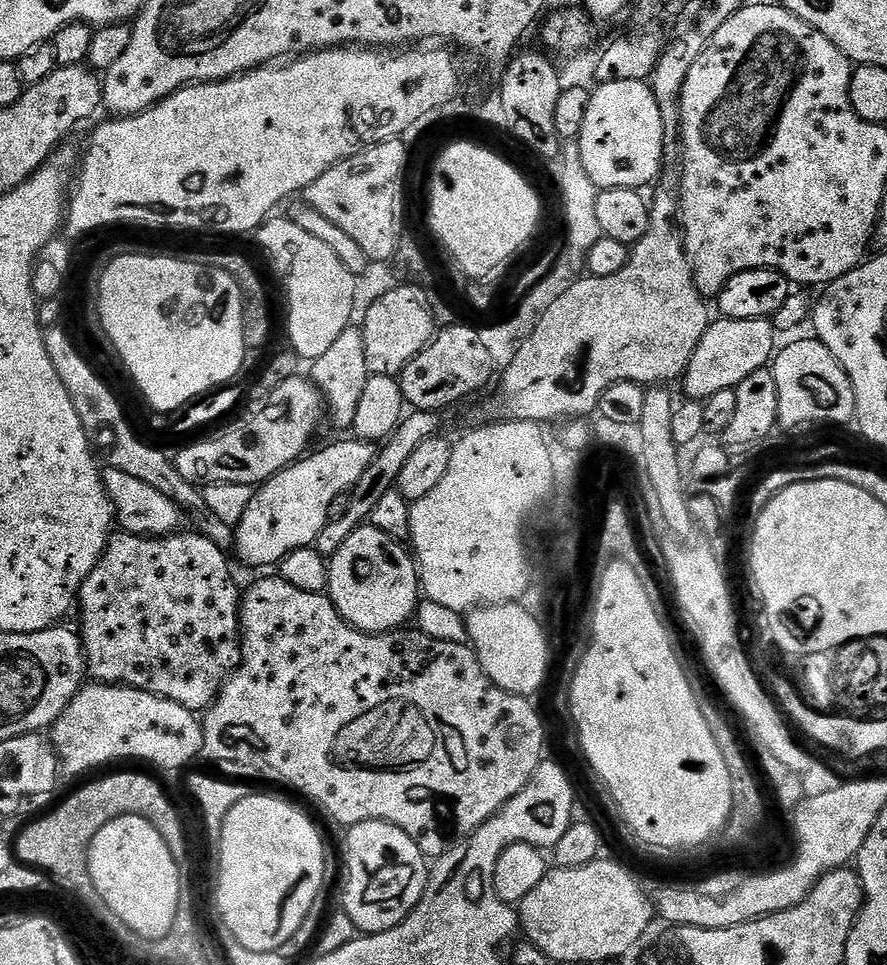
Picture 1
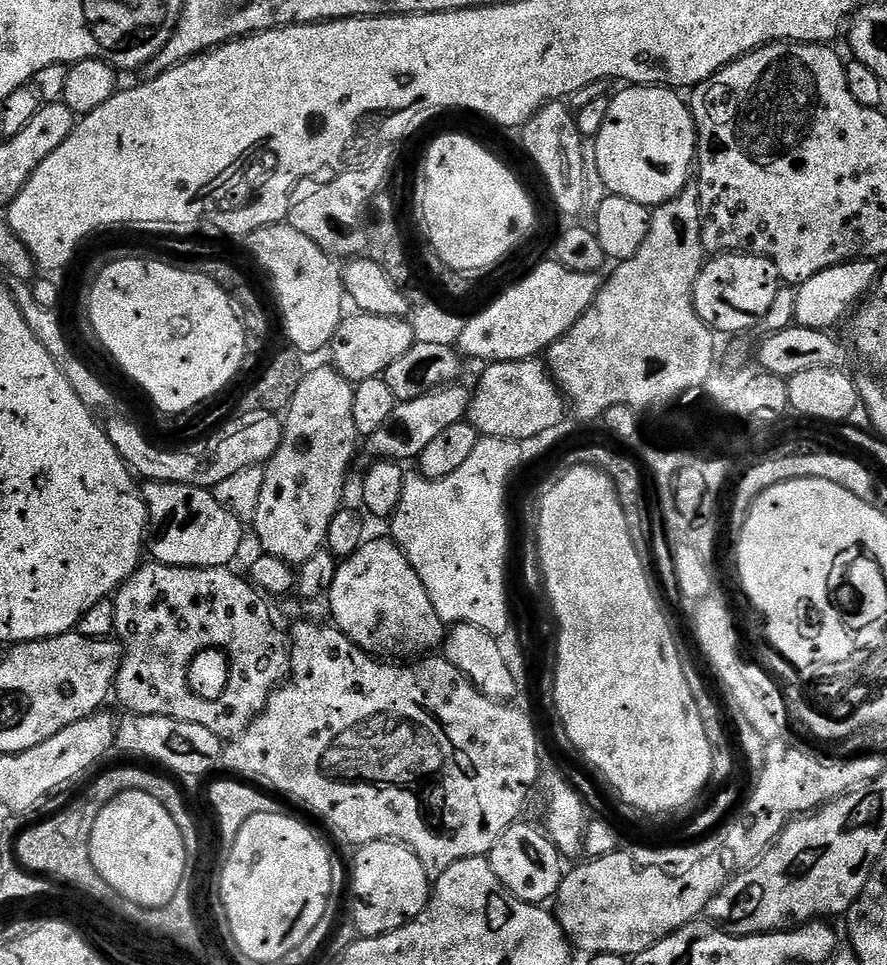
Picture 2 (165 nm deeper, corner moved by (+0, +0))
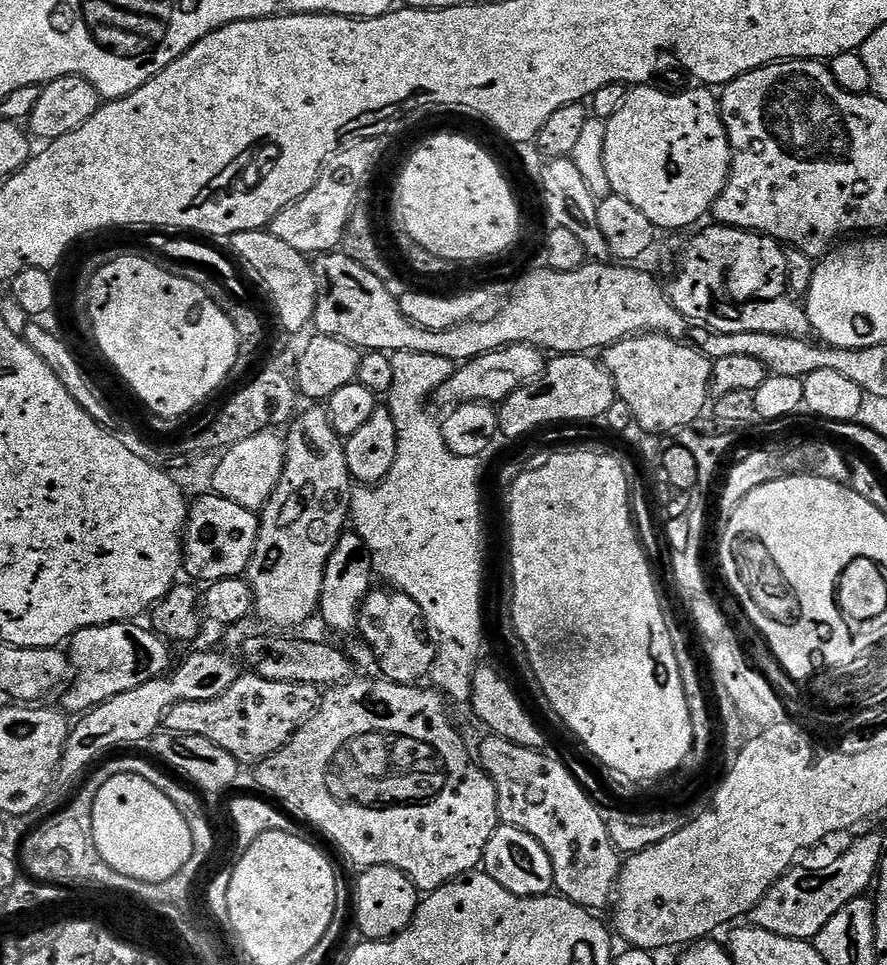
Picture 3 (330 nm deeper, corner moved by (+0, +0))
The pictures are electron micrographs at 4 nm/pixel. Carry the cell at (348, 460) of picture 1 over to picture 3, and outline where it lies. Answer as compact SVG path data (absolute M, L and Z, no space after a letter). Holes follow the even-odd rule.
M506 344L496 352L487 352L461 363L456 373L440 387L435 399L447 406L458 404L491 404L499 406L514 390L533 384L540 378L546 367L543 351L529 344Z

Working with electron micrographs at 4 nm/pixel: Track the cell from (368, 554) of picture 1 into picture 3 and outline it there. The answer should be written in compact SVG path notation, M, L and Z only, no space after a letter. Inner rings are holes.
M381 588L382 590L371 591L359 613L358 632L365 642L377 653L377 661L381 675L396 684L417 683L422 676L427 677L431 673L433 662L436 660L437 648L432 635L428 630L421 607L404 592Z

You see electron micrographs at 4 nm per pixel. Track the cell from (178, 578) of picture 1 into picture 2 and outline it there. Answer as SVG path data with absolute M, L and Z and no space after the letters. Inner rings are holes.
M155 562L141 563L136 573L122 587L116 589L114 593L114 601L116 605L112 608L112 624L116 627L115 639L118 641L119 647L122 649L120 657L120 669L116 675L114 685L114 700L117 700L125 709L125 713L134 716L161 716L162 718L174 718L178 722L194 722L194 726L206 726L206 730L210 730L210 734L214 734L221 742L232 740L236 736L241 736L243 732L250 726L250 722L257 714L264 709L266 702L272 696L277 688L281 687L289 679L292 671L292 654L290 651L289 641L282 633L276 629L276 624L272 621L272 612L268 609L269 601L247 579L244 580L236 572L231 572L231 567L223 568L175 568L169 564L158 564ZM207 648L218 648L220 651L228 655L228 681L226 682L226 690L222 690L222 698L214 698L207 700L206 698L198 698L192 692L190 683L190 669L192 660L199 652Z

